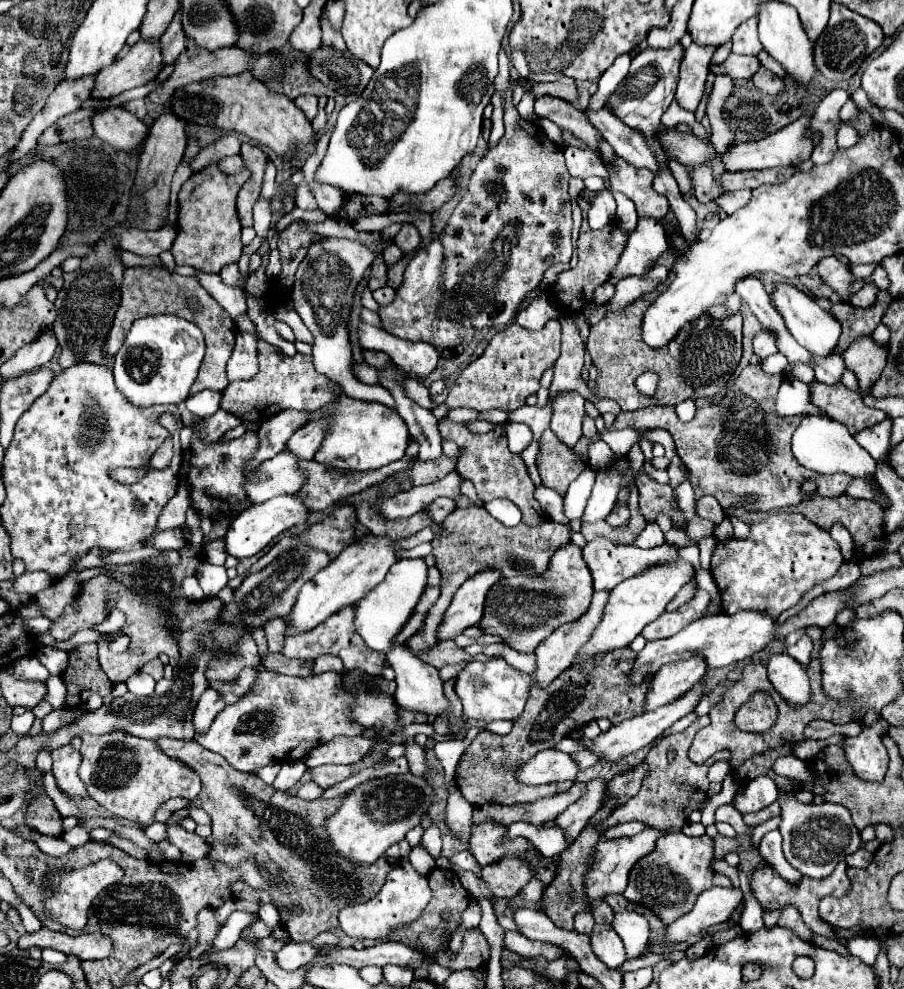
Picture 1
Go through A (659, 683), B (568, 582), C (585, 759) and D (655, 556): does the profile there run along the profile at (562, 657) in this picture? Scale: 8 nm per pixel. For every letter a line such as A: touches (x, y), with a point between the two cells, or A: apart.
A: apart
B: touches (566, 624)
C: apart
D: touches (601, 590)

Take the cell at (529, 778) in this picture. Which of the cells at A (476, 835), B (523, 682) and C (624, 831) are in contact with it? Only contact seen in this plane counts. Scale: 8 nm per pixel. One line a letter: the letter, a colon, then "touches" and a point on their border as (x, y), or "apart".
A: apart
B: apart
C: apart

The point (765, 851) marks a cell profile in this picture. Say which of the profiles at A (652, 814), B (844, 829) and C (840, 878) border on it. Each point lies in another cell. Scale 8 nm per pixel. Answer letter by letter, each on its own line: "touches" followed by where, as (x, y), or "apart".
A: apart
B: touches (785, 856)
C: touches (781, 875)

